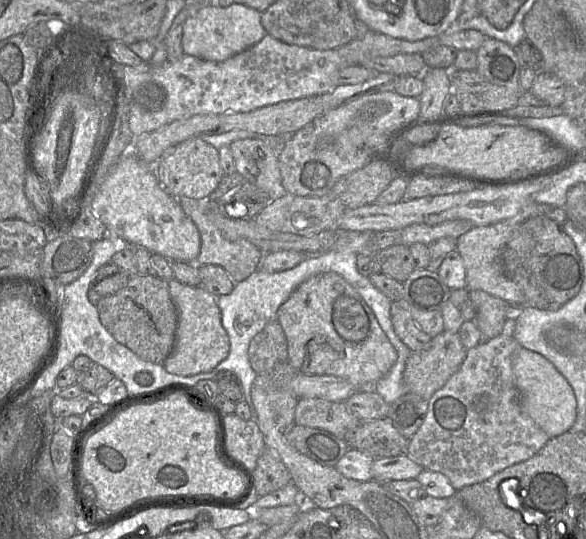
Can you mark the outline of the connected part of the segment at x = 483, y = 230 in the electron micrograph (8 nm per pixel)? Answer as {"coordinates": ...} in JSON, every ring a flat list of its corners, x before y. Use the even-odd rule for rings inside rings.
{"coordinates":[[509,219,489,226,473,226,455,240,455,249,461,255,465,265,468,290,482,290,504,301,525,304,522,290,504,274,501,265,501,254,505,243,523,221]]}

